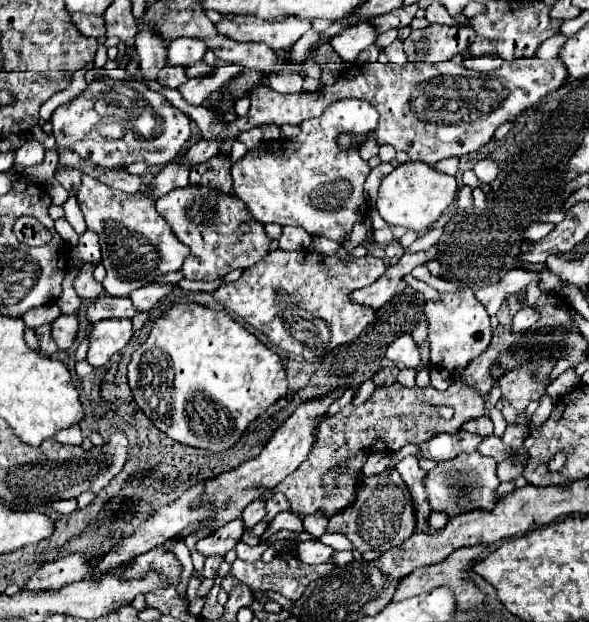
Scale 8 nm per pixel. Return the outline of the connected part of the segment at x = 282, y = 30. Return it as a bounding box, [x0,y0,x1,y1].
[216,16,310,50]

